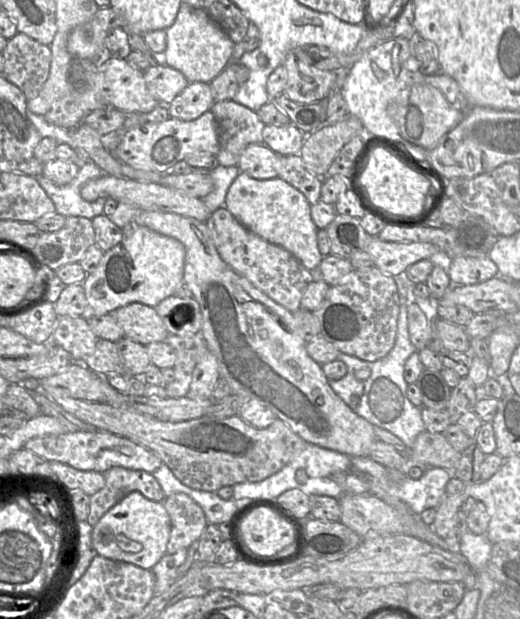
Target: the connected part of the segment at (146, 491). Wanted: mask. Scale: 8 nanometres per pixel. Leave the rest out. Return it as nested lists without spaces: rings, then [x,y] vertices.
[[[115,466],[104,472],[104,477],[105,486],[90,496],[86,521],[91,526],[94,526],[110,508],[132,491],[138,491],[155,502],[163,502],[166,498],[152,473]]]

